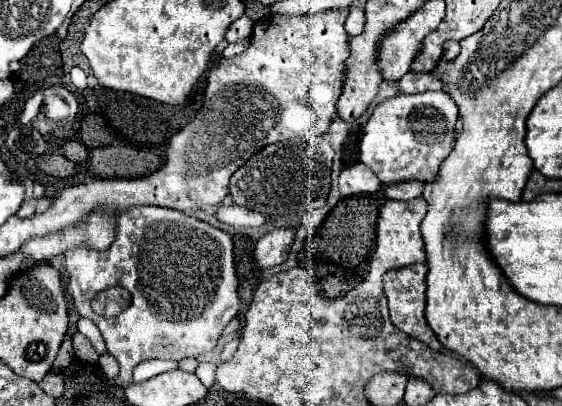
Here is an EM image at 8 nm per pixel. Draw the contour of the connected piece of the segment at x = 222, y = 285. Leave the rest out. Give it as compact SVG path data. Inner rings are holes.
M132 206L126 212L114 216L116 234L108 250L94 250L86 246L76 246L66 250L66 294L72 298L74 308L80 316L90 318L106 342L106 350L118 360L120 374L118 378L124 384L132 380L132 368L150 358L162 360L182 360L190 356L204 354L212 350L222 336L222 330L230 320L236 318L240 310L238 296L238 276L234 268L234 244L228 232L218 230L198 218L188 216L180 210L158 208L158 206ZM110 286L122 286L132 294L132 304L118 316L106 318L92 312L92 298Z

